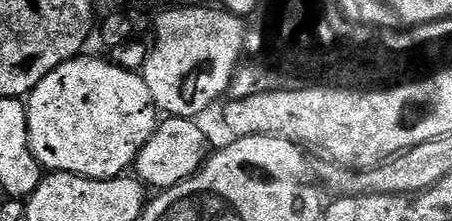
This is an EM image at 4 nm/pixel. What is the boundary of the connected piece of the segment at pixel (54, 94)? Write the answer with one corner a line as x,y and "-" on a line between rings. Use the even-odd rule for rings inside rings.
80,55
74,57
71,61
63,61
56,69
49,71
49,75
45,75
45,79
41,79
41,83
37,83
37,87
31,90
25,98
27,107
27,122
29,123
29,147
33,151
33,155
40,167
52,173
72,173
78,177
88,177
94,181
109,181
112,177
124,176
134,166
135,159
141,147
145,147
145,143
149,143
149,139
153,135
155,126
159,124
161,117
155,107
153,95
149,95
149,87
145,87
142,76
139,73
130,73
121,67
117,67
110,59
103,61
99,57
87,57
88,55

